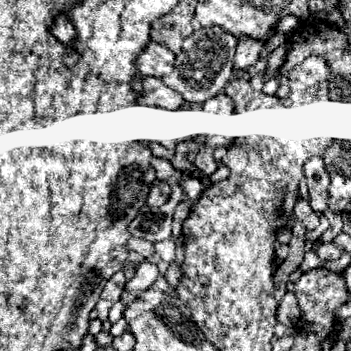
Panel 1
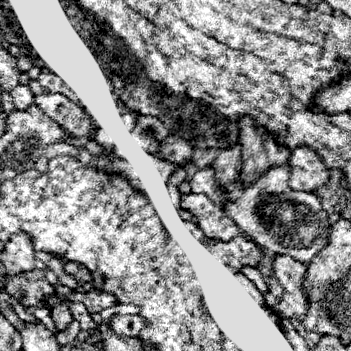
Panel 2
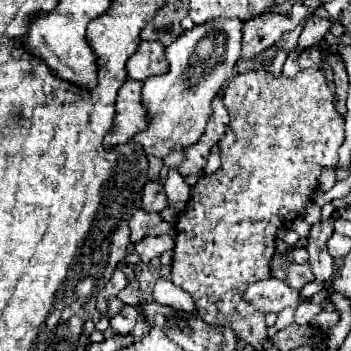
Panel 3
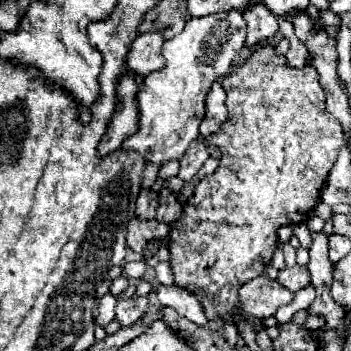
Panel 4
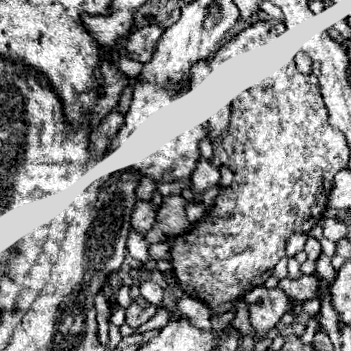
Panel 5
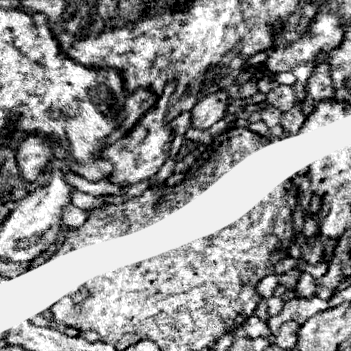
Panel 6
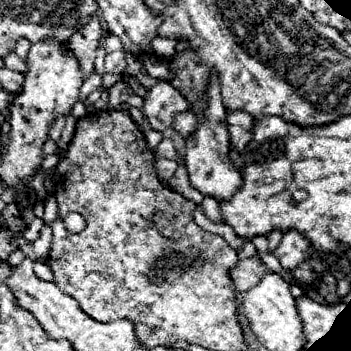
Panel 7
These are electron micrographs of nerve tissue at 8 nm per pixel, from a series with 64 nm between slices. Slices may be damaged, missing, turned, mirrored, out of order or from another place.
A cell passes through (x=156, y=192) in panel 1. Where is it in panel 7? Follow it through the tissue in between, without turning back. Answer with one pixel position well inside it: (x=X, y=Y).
(x=163, y=102)

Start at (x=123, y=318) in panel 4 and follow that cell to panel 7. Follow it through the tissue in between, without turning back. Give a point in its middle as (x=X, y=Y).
(x=113, y=62)

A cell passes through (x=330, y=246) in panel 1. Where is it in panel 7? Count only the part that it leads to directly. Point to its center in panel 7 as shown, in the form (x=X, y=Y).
(x=4, y=242)

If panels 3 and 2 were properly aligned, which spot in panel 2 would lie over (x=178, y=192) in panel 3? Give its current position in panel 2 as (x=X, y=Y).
(x=165, y=169)

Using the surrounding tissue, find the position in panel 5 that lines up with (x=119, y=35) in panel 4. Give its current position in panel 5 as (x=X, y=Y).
(x=115, y=30)

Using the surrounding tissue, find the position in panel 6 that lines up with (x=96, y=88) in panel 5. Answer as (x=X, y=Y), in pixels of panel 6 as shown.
(x=79, y=111)

